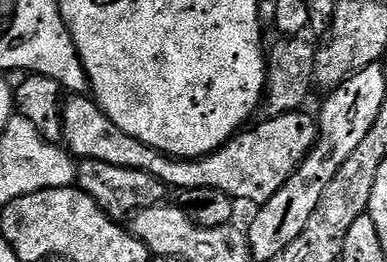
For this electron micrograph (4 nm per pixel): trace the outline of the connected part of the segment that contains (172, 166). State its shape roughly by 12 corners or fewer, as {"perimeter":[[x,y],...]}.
{"perimeter":[[69,95],[63,147],[142,170],[168,190],[274,198],[318,135],[307,111],[261,119],[181,160]]}

